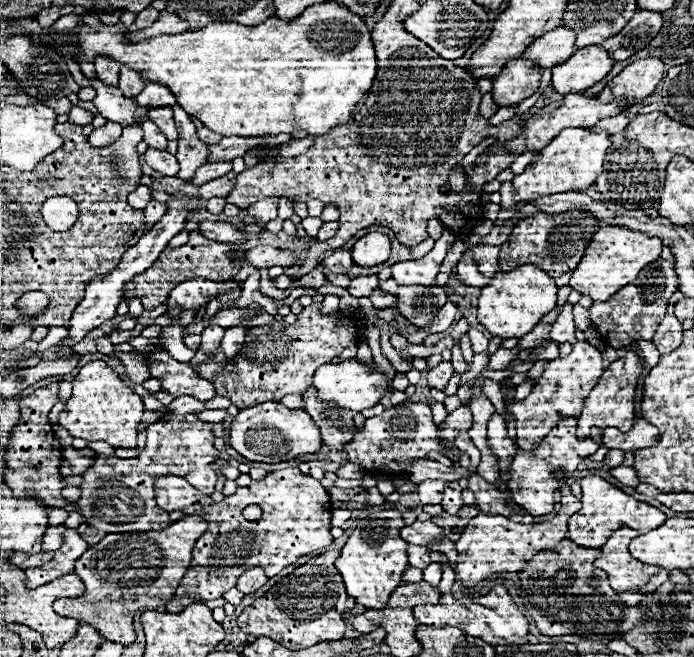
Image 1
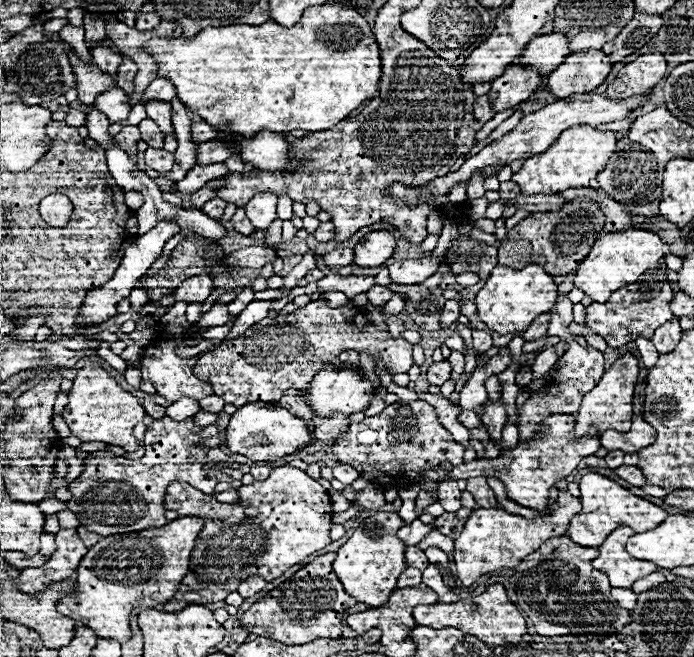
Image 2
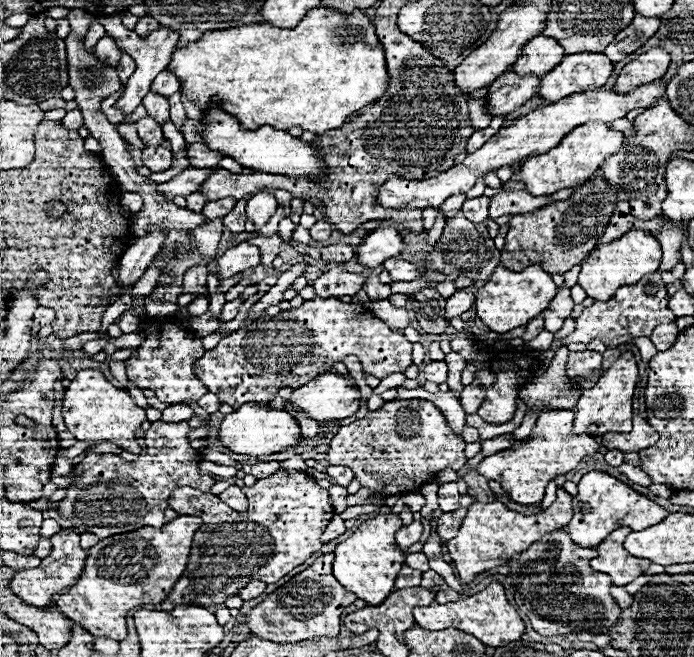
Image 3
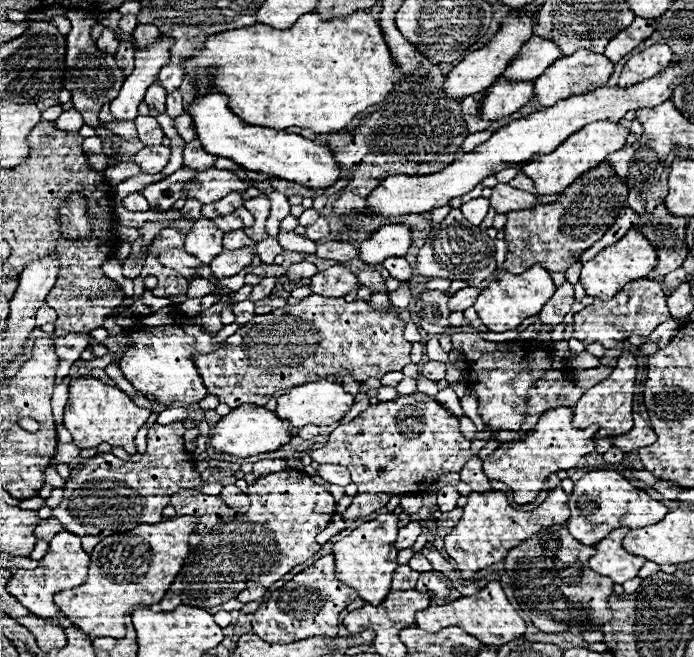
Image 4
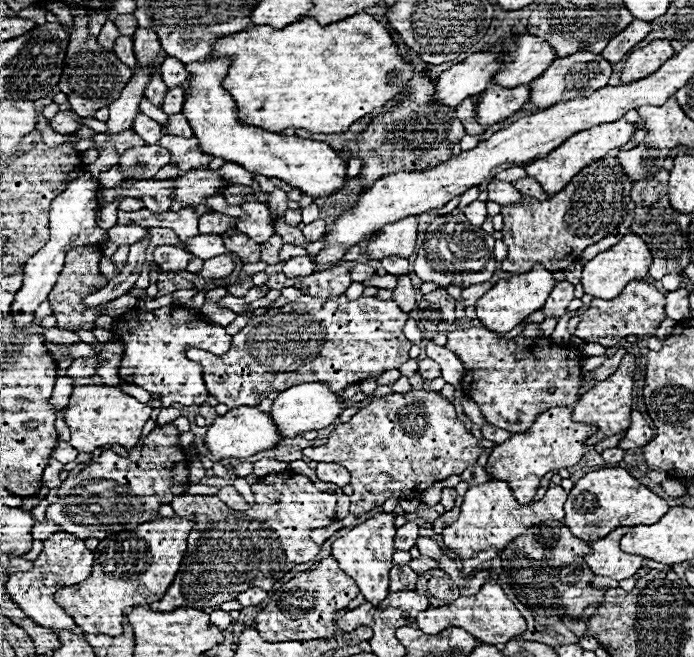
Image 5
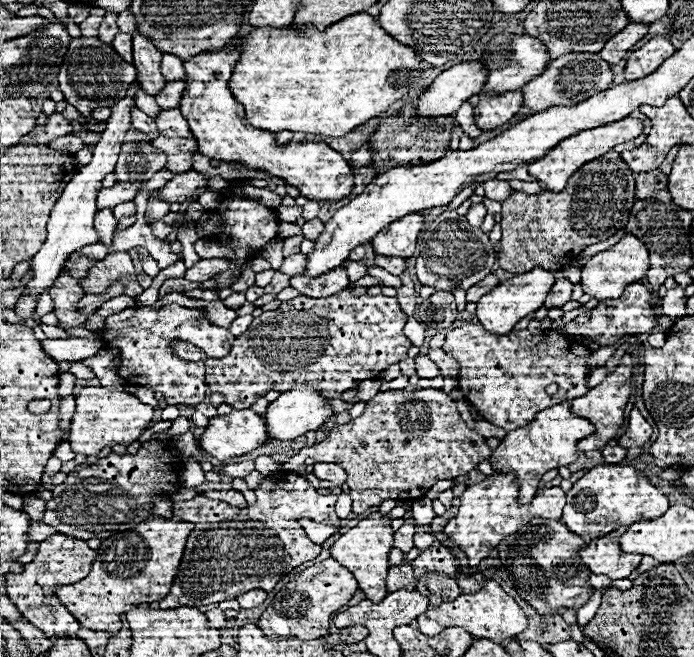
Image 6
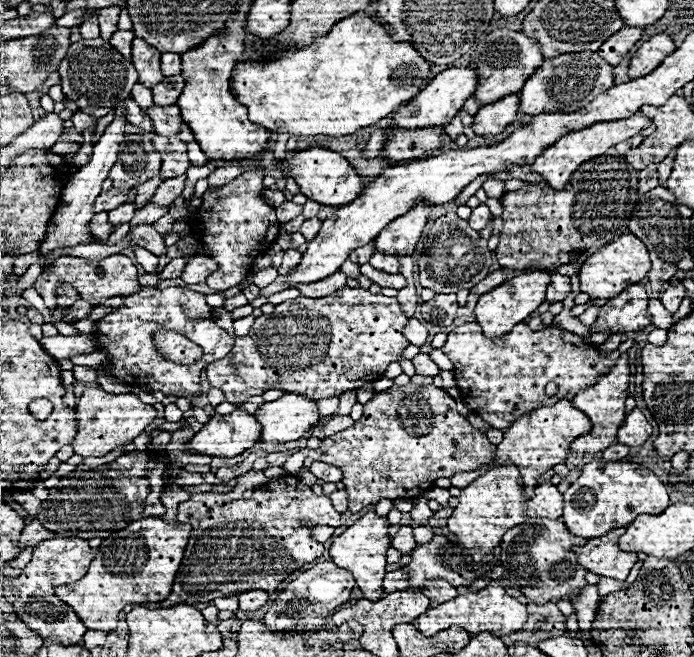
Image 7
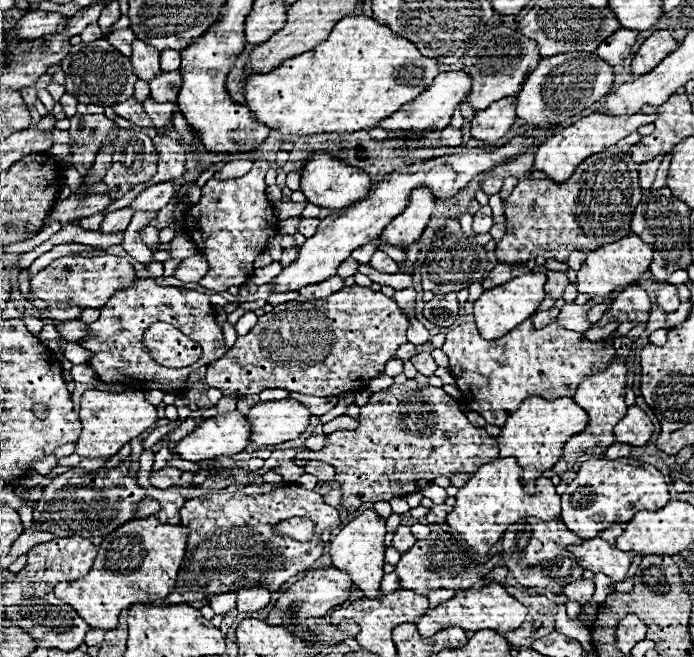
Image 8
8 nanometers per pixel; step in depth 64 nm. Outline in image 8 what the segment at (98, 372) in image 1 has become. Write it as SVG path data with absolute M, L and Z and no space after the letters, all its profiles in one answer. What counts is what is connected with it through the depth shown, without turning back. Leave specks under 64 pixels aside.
M86 390L82 396L82 404L80 404L82 434L76 440L76 452L84 458L110 458L122 446L126 446L132 438L152 428L156 420L158 420L156 406L148 404L140 390L126 390L120 394Z

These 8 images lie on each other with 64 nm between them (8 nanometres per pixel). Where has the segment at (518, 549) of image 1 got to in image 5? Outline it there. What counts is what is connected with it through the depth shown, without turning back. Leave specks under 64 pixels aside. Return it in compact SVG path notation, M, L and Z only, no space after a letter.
M492 478L486 484L472 486L464 494L460 516L454 524L442 530L442 538L446 548L454 550L462 558L464 574L472 574L480 562L486 562L498 556L504 550L504 546L520 534L520 524L530 528L546 520L562 520L564 502L566 502L566 492L560 486L550 486L544 494L544 500L538 500L532 504L518 504L508 482Z

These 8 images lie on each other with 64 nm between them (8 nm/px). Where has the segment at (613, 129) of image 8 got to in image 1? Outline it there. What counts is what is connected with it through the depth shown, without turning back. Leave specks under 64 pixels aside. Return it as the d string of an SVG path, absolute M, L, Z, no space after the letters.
M566 128L562 130L554 142L550 142L542 152L534 156L534 160L526 166L522 174L512 178L512 186L516 190L514 200L534 200L538 196L550 196L558 192L584 190L594 184L604 166L604 156L610 150L612 140L608 134L596 134L590 128Z

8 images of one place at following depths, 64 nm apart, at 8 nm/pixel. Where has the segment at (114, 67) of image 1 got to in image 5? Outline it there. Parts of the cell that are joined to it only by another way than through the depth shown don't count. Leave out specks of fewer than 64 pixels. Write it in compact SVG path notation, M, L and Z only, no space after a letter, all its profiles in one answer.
M106 20L104 26L102 26L102 30L100 30L100 34L98 34L96 38L98 38L98 42L100 42L102 46L106 46L108 50L112 50L112 46L114 46L114 42L116 42L118 36L120 36L120 32L118 32L118 28L114 26L114 22L112 22L112 20Z

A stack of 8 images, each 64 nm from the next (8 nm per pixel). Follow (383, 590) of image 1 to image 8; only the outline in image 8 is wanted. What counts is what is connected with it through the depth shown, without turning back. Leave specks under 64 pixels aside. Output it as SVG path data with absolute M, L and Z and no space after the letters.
M374 508L364 510L360 516L356 516L352 522L348 522L340 534L334 536L330 546L330 558L334 568L346 572L354 584L368 596L376 598L380 592L380 580L384 576L384 536L386 536L386 520L376 514Z

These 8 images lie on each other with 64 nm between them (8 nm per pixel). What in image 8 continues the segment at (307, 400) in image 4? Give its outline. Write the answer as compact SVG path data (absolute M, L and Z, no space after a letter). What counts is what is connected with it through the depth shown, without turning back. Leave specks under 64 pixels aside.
M286 398L278 402L260 402L246 414L250 424L250 442L258 446L282 444L298 438L310 422L310 412L300 402Z

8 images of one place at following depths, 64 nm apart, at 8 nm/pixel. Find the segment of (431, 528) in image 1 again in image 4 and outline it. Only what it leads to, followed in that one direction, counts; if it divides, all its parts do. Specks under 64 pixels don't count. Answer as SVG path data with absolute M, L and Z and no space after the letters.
M408 522L404 528L398 530L398 538L396 538L396 548L398 550L406 550L406 548L412 548L412 544L416 542L416 538L420 536L422 532L422 524L420 522Z

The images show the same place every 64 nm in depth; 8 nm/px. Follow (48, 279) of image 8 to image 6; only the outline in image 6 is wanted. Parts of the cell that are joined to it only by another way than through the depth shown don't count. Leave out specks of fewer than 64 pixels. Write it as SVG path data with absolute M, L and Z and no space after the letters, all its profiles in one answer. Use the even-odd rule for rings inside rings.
M112 252L104 260L94 262L94 266L88 270L88 276L82 278L80 283L86 294L104 294L116 280L124 282L126 296L136 298L144 292L136 280L134 262L128 252ZM46 289L44 292L42 292L42 296L40 296L40 302L37 303L36 312L37 314L40 314L40 316L44 316L53 311L54 303L52 298L50 298L49 289Z

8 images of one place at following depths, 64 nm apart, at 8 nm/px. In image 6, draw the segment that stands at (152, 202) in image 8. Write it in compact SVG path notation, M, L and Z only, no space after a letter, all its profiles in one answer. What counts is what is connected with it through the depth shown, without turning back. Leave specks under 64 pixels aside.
M194 170L186 172L186 174L176 174L172 180L166 182L166 186L160 190L160 198L164 202L184 202L188 200L196 188L200 186L208 186L208 176L206 174L198 174Z

